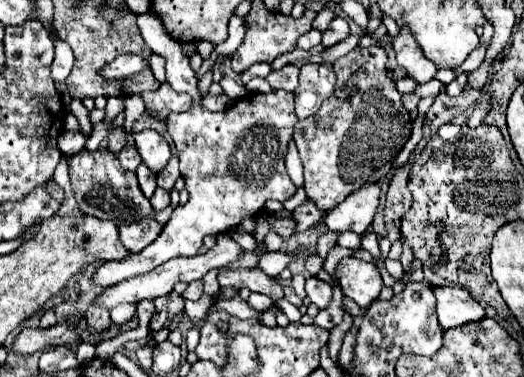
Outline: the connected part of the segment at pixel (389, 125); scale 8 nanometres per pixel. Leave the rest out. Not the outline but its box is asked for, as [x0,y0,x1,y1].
[294,46,410,214]

